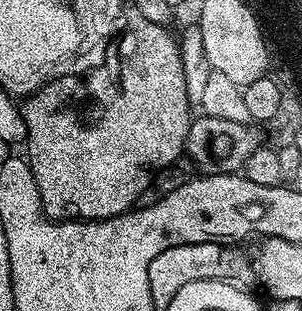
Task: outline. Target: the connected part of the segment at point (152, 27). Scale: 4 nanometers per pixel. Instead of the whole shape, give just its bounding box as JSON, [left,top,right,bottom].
[27,17,191,220]

